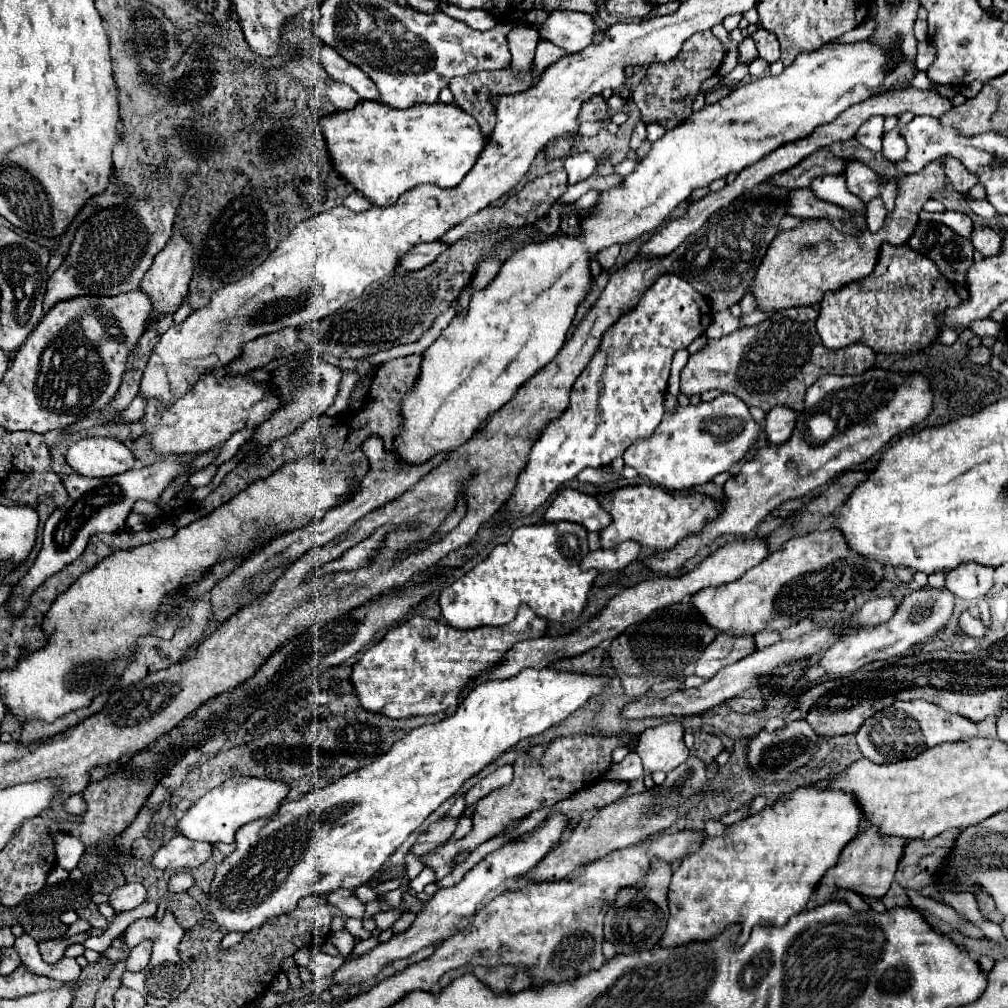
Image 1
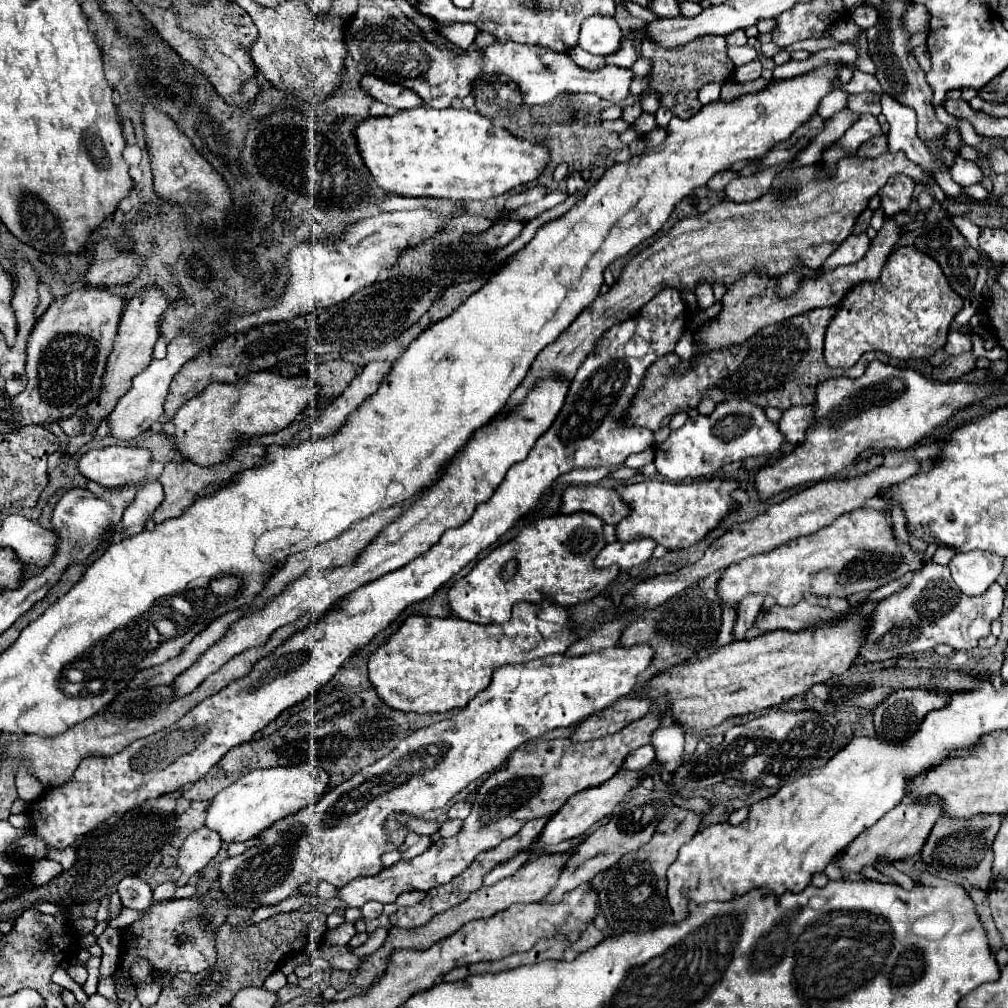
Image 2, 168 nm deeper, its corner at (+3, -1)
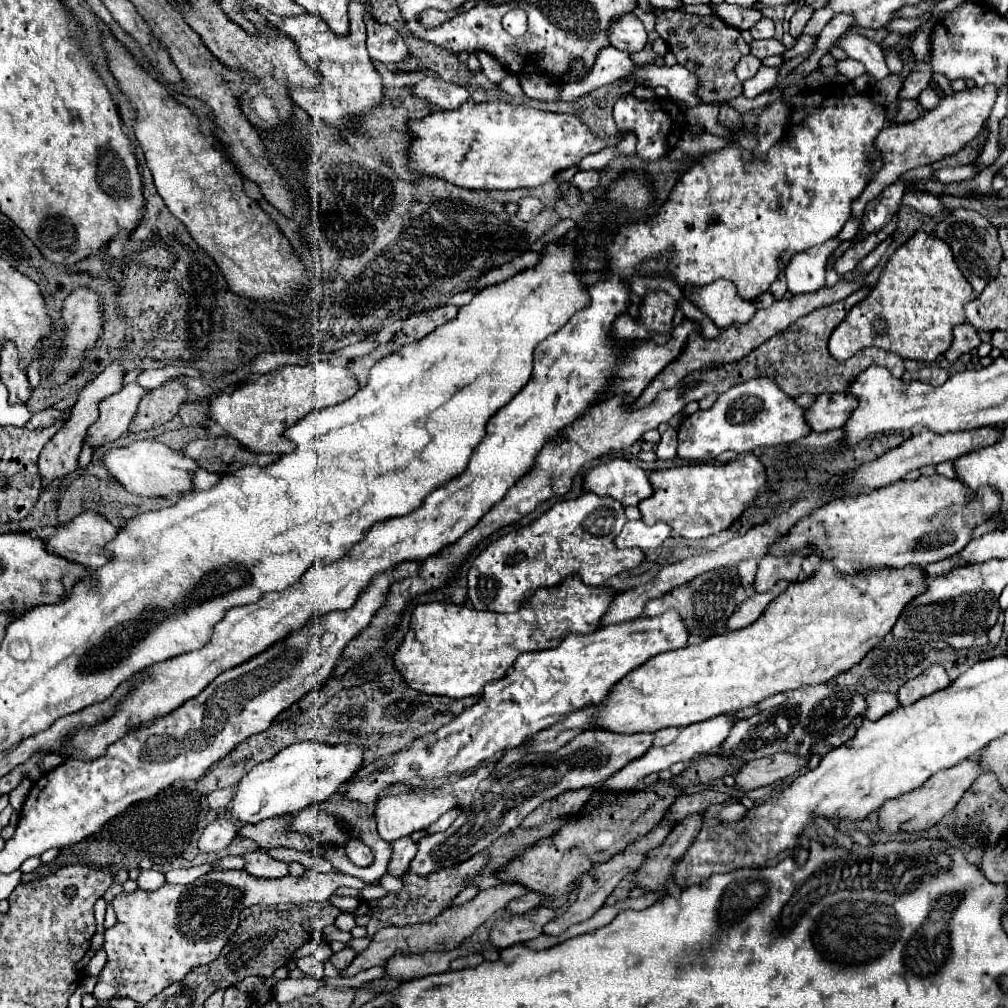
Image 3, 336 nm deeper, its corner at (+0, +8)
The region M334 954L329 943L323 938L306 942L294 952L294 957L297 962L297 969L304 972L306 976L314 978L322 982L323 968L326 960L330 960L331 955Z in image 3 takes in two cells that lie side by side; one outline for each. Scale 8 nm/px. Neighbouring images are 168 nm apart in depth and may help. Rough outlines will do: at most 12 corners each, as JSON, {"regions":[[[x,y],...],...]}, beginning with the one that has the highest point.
{"regions":[[[323,938],[306,942],[294,952],[293,959],[313,956],[325,963],[334,954]],[[304,956],[296,961],[306,976],[323,981],[324,964]]]}

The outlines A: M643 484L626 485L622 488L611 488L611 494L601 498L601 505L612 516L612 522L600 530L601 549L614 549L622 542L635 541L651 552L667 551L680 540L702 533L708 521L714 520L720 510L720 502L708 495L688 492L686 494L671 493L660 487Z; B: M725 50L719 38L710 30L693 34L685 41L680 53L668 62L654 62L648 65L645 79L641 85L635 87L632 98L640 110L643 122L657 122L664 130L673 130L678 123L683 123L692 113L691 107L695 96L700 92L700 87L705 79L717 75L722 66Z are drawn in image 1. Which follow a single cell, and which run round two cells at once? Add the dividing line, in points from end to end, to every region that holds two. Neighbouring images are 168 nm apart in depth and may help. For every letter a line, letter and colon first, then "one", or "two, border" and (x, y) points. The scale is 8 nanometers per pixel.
A: one
B: one

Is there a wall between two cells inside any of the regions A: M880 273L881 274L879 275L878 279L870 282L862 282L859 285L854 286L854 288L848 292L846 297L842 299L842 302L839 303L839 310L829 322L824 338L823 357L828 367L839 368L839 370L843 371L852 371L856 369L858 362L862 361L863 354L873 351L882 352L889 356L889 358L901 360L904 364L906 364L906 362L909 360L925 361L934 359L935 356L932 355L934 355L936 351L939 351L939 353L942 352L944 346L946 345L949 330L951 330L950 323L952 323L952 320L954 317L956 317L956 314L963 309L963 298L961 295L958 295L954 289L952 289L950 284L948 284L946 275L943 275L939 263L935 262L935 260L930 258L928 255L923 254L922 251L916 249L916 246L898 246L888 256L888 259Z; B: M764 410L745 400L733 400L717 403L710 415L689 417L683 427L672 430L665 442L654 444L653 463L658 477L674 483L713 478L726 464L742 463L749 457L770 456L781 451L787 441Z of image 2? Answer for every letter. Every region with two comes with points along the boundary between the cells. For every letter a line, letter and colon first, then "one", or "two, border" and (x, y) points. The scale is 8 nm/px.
A: one
B: one

